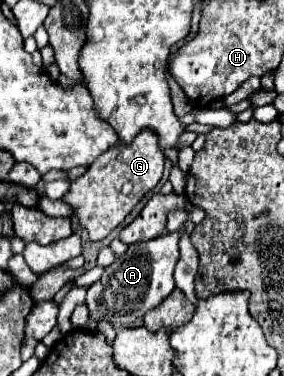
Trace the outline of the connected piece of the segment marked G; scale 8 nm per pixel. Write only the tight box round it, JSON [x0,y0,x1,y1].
[64,129,164,241]

